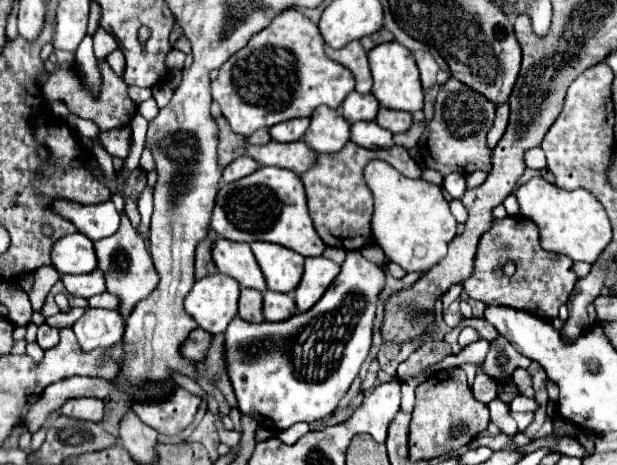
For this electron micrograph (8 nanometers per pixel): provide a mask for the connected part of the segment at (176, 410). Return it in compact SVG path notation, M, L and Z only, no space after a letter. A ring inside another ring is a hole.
M177 387L175 393L161 403L135 403L133 411L141 421L161 435L177 435L187 429L201 405L203 397L189 393L183 387Z

